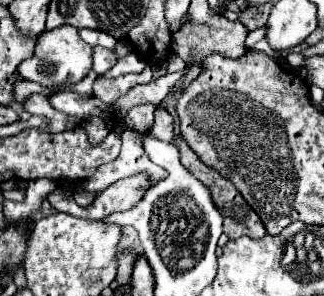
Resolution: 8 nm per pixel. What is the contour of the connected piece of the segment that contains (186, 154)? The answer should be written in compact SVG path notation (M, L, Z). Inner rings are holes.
M175 93L175 97L167 103L167 109L169 109L169 113L171 113L173 119L175 119L175 135L177 135L177 149L179 149L179 153L181 153L181 163L183 163L195 177L199 177L199 181L203 181L203 183L213 191L215 203L217 203L219 211L223 213L223 219L225 219L225 221L223 221L223 231L225 231L225 235L229 235L229 239L239 239L239 237L243 237L243 235L249 235L249 237L253 237L253 239L265 237L265 235L267 235L265 225L261 223L259 215L247 205L247 201L245 201L243 195L235 189L235 185L233 185L229 179L225 179L221 173L217 173L215 169L205 167L205 165L199 161L199 157L187 147L187 143L179 139L179 119L177 119L177 113L175 113L175 101L177 101L177 99L179 99L179 93Z

